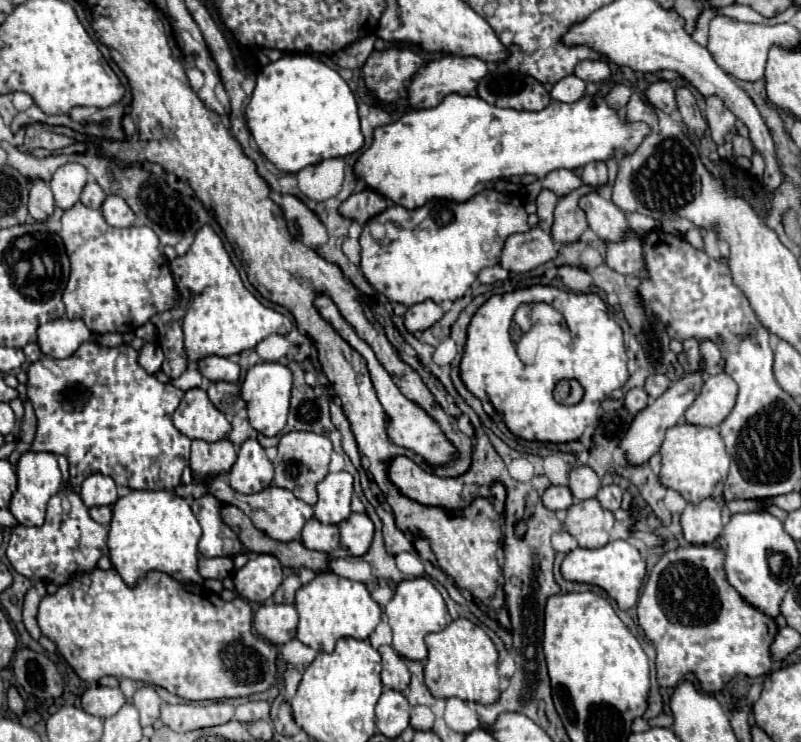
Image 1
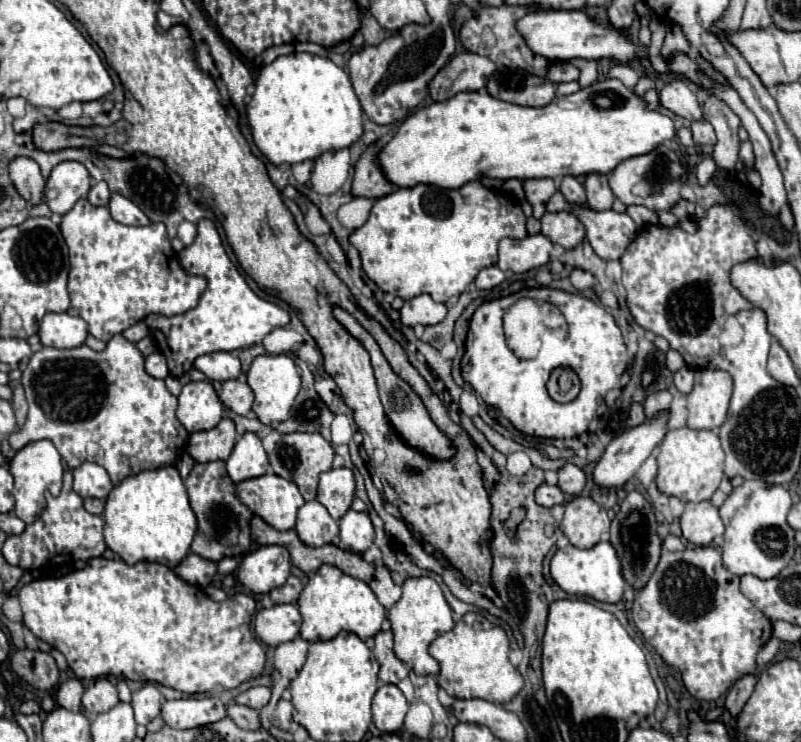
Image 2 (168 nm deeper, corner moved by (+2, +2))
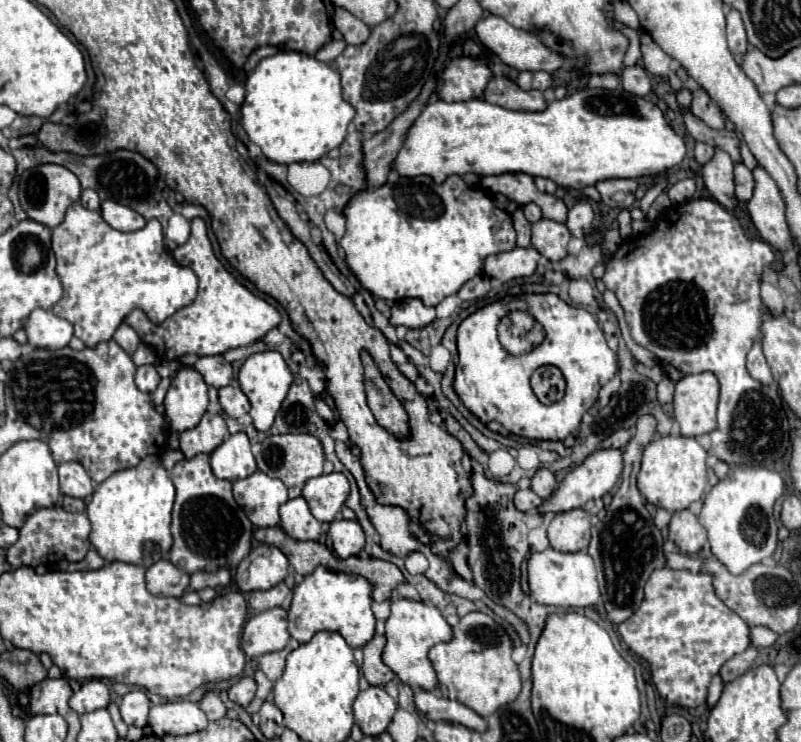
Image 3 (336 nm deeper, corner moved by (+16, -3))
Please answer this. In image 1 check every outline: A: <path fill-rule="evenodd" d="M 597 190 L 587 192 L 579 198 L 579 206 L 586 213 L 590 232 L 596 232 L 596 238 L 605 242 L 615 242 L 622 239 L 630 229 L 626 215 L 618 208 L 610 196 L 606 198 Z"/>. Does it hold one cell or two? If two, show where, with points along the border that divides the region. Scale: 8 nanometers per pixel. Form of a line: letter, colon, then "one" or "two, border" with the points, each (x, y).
A: one

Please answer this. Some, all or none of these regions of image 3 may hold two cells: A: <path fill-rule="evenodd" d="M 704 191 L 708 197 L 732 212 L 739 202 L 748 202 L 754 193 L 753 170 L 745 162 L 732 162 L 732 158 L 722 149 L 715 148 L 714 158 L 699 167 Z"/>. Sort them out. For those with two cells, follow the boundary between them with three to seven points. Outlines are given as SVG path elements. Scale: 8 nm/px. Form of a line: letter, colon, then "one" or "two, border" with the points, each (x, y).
A: two, border (735, 164), (732, 170), (734, 194), (739, 201)

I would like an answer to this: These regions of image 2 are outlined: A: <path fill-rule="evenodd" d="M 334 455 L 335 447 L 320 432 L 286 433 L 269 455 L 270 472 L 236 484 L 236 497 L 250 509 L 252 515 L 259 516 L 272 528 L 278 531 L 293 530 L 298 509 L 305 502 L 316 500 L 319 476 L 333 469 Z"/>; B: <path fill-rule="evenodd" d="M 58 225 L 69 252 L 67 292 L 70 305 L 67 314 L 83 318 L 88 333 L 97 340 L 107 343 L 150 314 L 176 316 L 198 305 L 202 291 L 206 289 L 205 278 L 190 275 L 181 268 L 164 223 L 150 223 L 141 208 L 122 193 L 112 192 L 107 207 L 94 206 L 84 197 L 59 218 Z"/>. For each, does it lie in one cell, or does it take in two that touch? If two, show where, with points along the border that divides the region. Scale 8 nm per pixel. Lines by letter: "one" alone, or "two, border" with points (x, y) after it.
A: two, border (270, 472), (289, 479), (297, 487), (305, 501)
B: two, border (107, 206), (109, 214), (115, 221), (128, 225), (151, 223)

